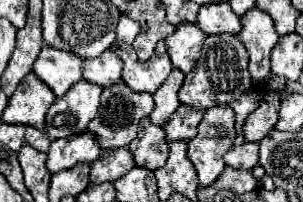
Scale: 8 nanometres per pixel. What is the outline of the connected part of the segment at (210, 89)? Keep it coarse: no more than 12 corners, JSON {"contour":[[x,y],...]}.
{"contour":[[210,34],[178,92],[208,110],[252,90],[248,52]]}

